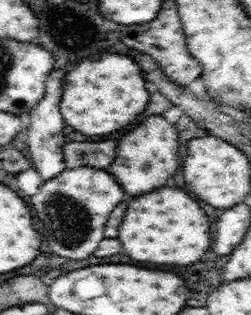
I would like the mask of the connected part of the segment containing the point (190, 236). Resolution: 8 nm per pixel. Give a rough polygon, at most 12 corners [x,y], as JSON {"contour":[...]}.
{"contour":[[179,188],[129,202],[119,228],[139,262],[187,266],[209,218]]}

